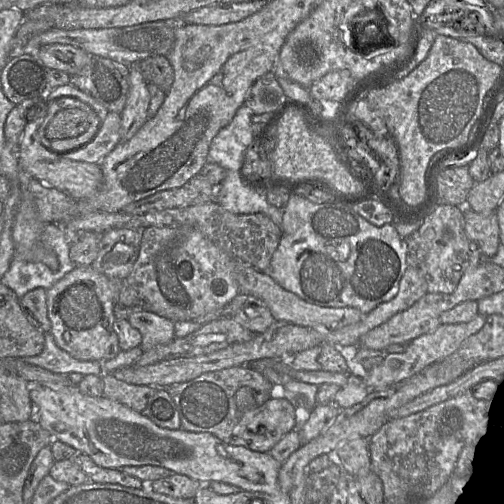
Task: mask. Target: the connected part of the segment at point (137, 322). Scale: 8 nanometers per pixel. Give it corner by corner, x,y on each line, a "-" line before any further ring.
135,309
128,316
128,321
142,334
140,347
143,352
176,337
174,322
150,311

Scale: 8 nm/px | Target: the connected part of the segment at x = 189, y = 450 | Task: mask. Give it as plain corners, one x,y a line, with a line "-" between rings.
30,384
30,398
35,406
38,423
54,440
59,440
78,452
88,455
98,466
118,469
124,466
152,465
186,475
201,483
224,482
249,492
277,494
278,473
281,463
269,452
256,452
243,446
232,446
208,432
190,432
183,429
170,430
157,426
150,419
124,404
105,396
90,397
80,392
77,385
52,390
45,386

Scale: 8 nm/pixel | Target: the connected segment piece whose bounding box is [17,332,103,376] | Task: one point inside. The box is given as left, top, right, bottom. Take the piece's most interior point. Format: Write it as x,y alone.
54,359

